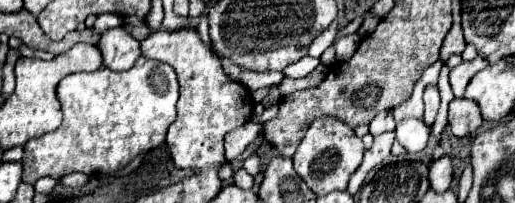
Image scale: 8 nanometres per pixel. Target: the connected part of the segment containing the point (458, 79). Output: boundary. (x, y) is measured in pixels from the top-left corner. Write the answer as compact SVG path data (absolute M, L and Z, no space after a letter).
M476 56L474 60L462 62L462 64L458 64L456 68L452 68L452 70L450 70L450 86L452 86L452 90L454 90L454 96L456 96L456 98L464 96L464 90L466 90L470 78L472 78L476 72L480 72L482 68L486 68L486 66L488 66L488 60L482 58L482 56Z

